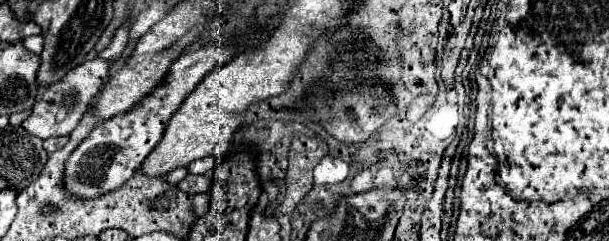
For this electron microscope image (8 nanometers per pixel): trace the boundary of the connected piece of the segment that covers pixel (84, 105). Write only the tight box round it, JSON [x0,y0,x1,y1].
[22,59,110,139]

